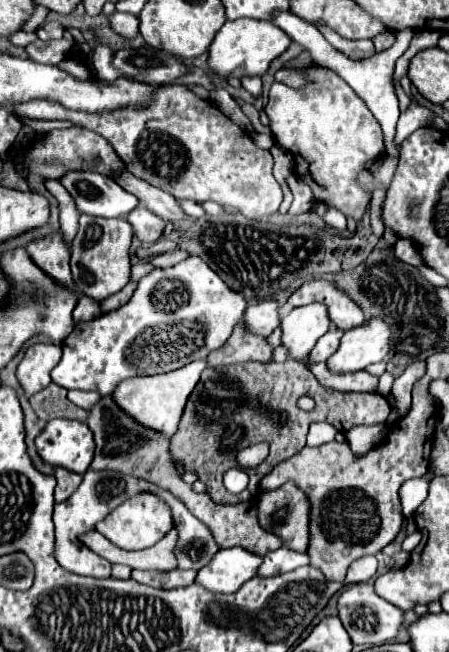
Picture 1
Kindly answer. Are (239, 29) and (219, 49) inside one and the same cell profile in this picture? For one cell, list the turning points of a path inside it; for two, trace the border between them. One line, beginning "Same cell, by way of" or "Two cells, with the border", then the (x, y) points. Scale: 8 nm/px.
Same cell, by way of (228, 38)

